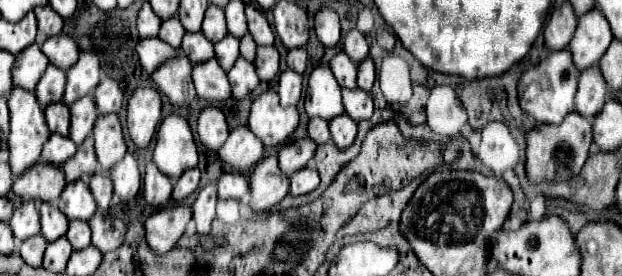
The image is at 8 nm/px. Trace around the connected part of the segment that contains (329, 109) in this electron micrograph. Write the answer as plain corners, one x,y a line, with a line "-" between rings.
318,65
308,79
308,91
304,99
304,109
310,119
322,117
326,121
344,113
340,87
328,65

